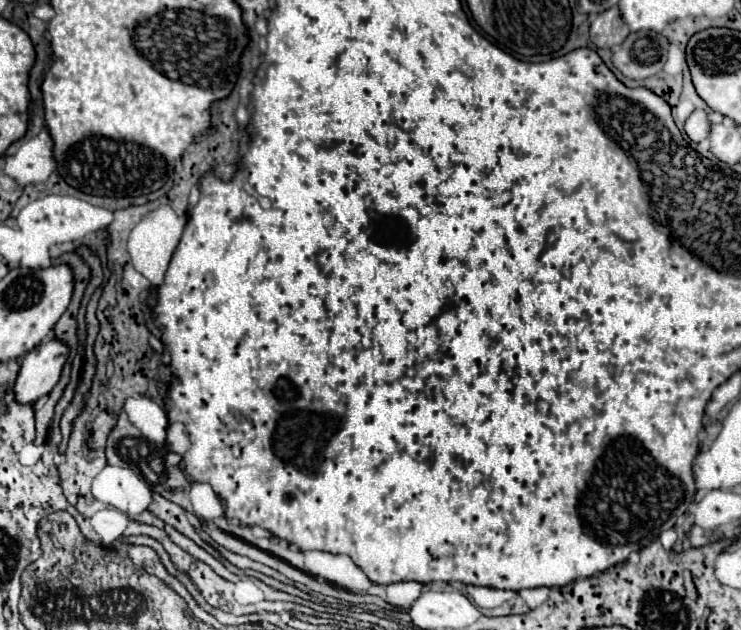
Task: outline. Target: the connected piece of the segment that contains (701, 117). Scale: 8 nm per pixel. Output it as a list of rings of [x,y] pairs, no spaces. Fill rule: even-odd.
[[[695,110],[685,122],[685,132],[693,142],[705,140],[709,136],[709,132],[711,132],[711,124],[707,120],[707,112],[705,110]]]

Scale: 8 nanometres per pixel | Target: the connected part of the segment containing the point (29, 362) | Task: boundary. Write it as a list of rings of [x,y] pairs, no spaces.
[[[49,338],[35,346],[21,362],[15,394],[23,404],[33,404],[49,394],[59,382],[61,370],[69,358],[69,346],[59,338]]]

